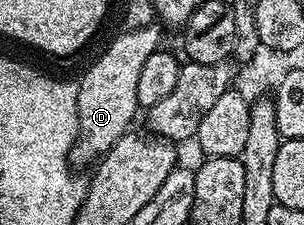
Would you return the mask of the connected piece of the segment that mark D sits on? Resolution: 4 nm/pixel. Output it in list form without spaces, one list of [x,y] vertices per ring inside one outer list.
[[[154,22],[142,28],[130,28],[122,31],[122,36],[117,36],[105,48],[105,53],[90,66],[85,72],[85,77],[77,84],[77,141],[71,146],[69,151],[69,163],[74,169],[81,170],[84,164],[93,166],[100,161],[101,157],[123,138],[126,132],[134,127],[133,119],[139,113],[139,105],[135,89],[139,83],[139,74],[143,71],[143,62],[152,52],[158,51],[162,47],[160,23]]]

